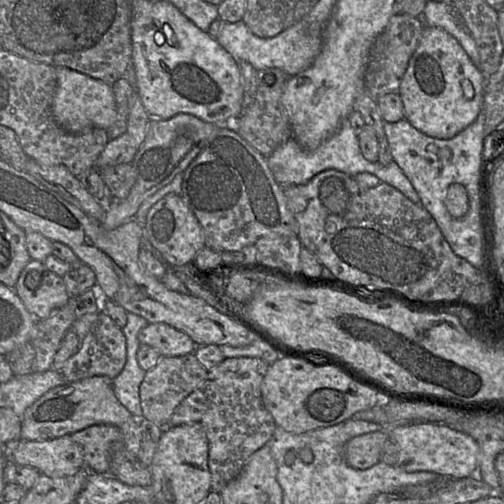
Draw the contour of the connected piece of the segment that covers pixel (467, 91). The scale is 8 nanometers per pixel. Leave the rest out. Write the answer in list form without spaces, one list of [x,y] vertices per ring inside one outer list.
[[[425,26],[398,90],[404,118],[427,136],[451,139],[476,120],[483,108],[485,85],[485,75],[455,37],[444,29]]]

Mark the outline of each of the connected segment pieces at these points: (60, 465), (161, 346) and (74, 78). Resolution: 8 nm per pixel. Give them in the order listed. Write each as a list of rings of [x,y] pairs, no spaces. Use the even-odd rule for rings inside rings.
[[[70,435],[50,440],[21,440],[12,451],[12,460],[17,466],[36,469],[49,477],[62,477],[75,474],[85,466],[82,447]]]
[[[148,323],[138,333],[140,344],[149,345],[164,356],[194,353],[197,345],[184,332],[166,323]]]
[[[56,67],[57,87],[53,99],[53,114],[66,131],[82,133],[90,128],[107,130],[116,121],[117,110],[111,85],[70,68]]]

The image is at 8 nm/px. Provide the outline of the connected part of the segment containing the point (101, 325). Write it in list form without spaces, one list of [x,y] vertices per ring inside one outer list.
[[[100,311],[80,349],[64,363],[60,372],[66,382],[75,382],[93,376],[113,379],[123,370],[125,362],[126,338],[122,329],[104,311]]]

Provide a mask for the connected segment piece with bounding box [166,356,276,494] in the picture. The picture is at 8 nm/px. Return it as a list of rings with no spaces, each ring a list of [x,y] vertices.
[[[253,357],[225,358],[175,409],[166,427],[198,424],[206,432],[211,490],[221,493],[250,456],[271,439],[276,423],[261,396],[261,383],[270,365]]]

